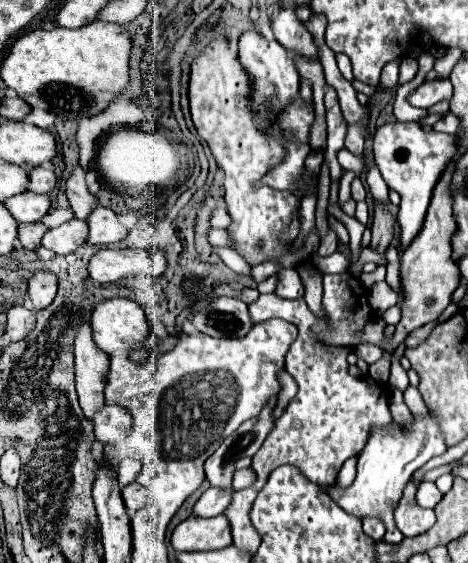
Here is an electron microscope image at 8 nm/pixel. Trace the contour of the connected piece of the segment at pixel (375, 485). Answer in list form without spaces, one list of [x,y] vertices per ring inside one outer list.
[[[432,416],[426,420],[416,420],[412,424],[410,432],[404,432],[396,422],[388,430],[378,430],[370,434],[370,442],[362,450],[362,456],[358,456],[358,474],[352,486],[346,490],[334,486],[328,486],[326,492],[338,502],[340,508],[344,508],[350,516],[356,516],[360,520],[364,518],[378,518],[386,526],[386,542],[402,542],[402,534],[396,528],[394,522],[394,510],[404,494],[406,484],[410,482],[412,474],[424,466],[432,456],[440,456],[446,452],[446,444],[442,440],[440,428]]]

